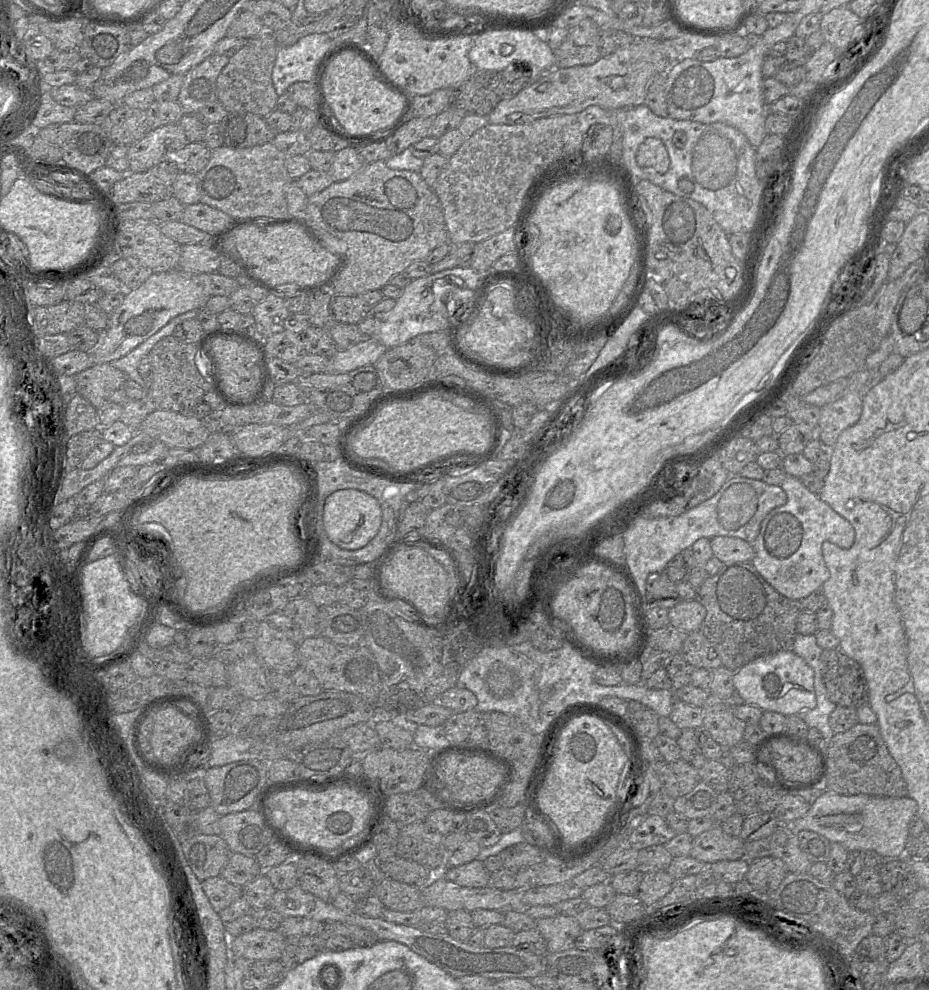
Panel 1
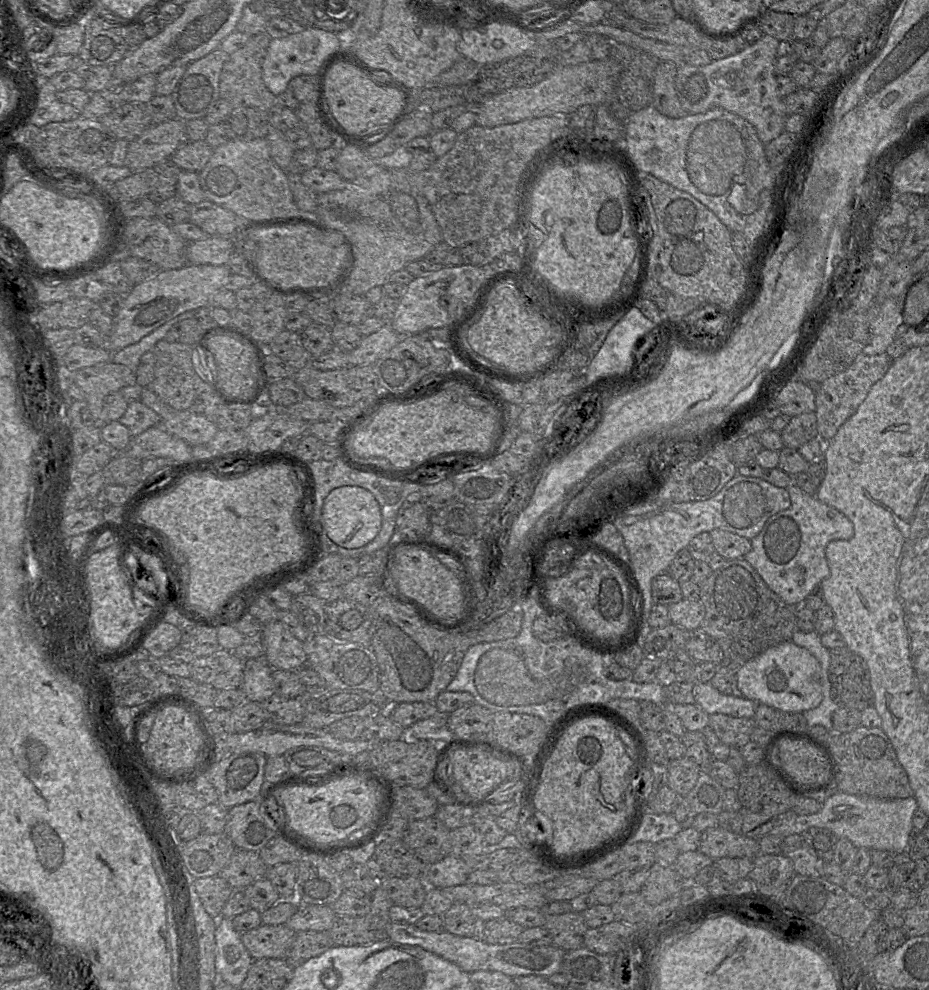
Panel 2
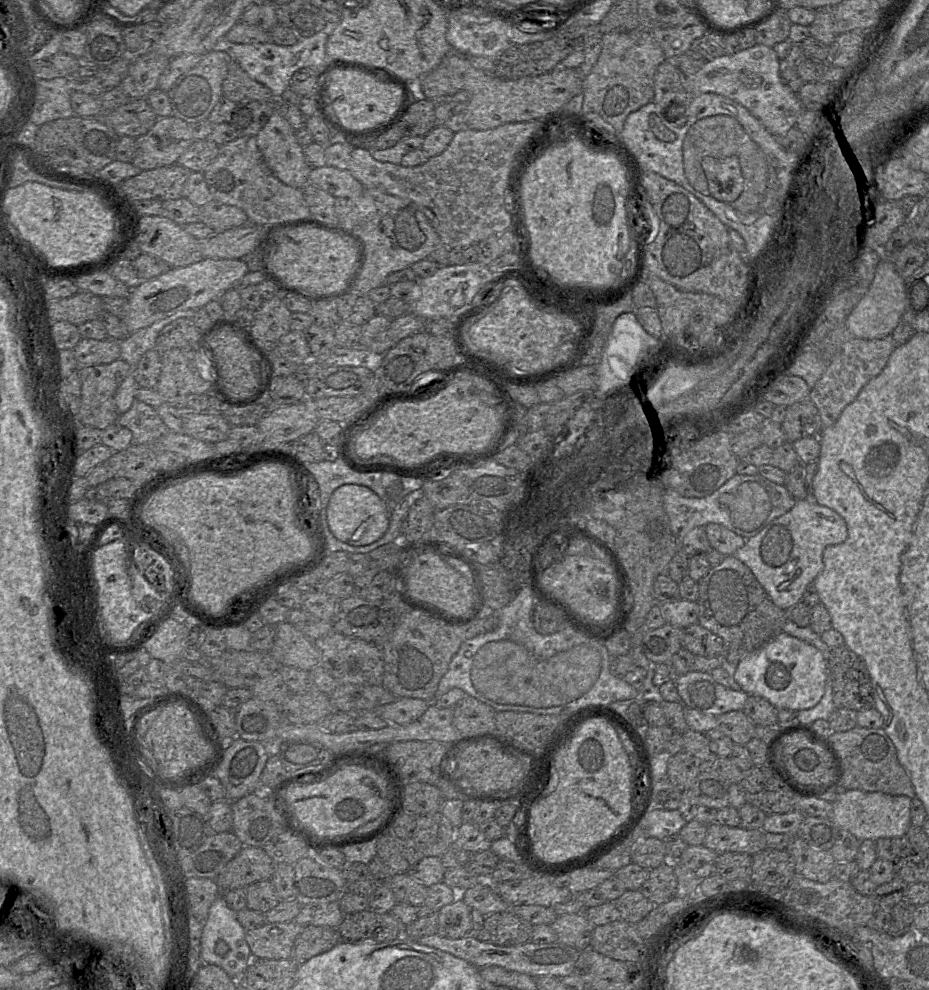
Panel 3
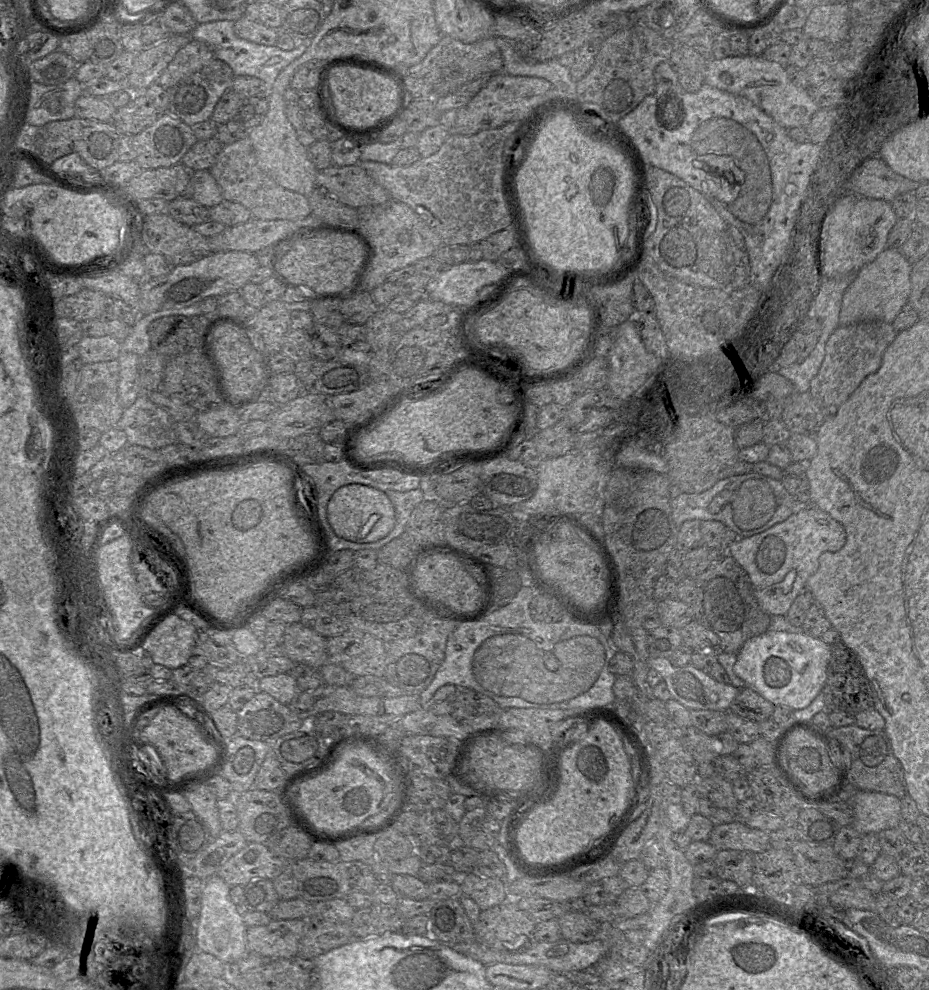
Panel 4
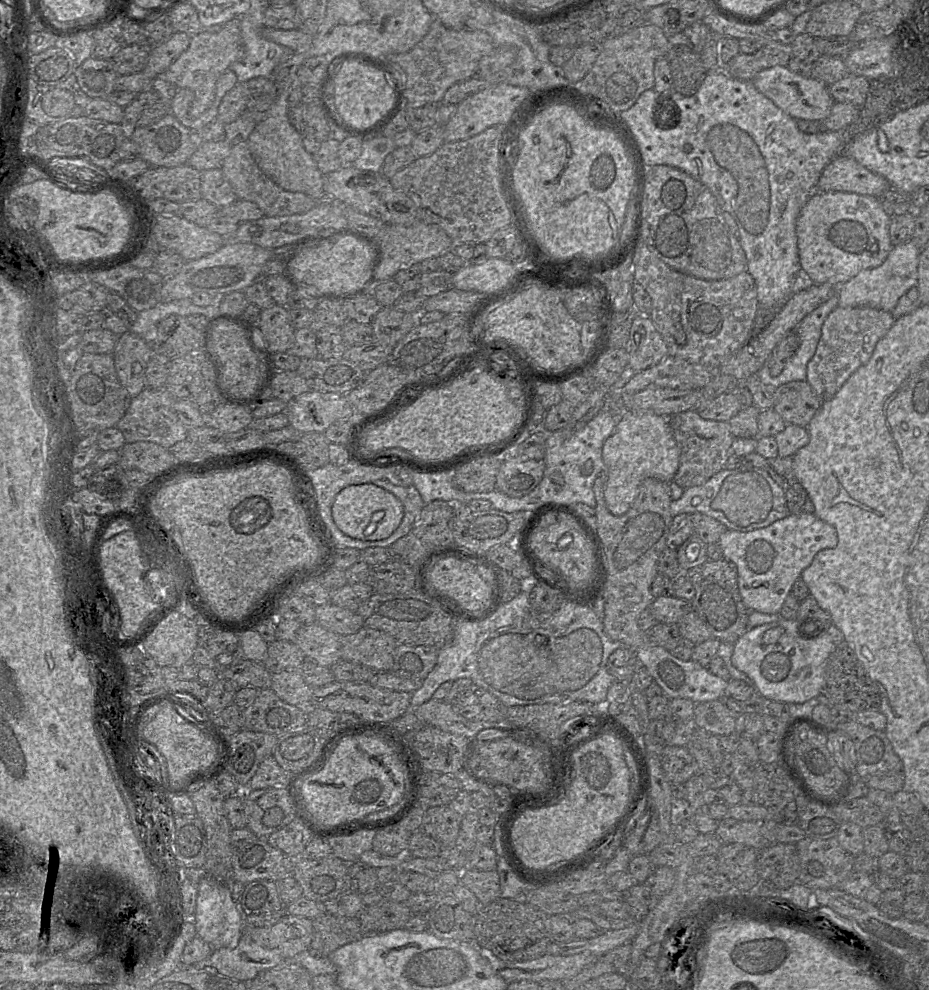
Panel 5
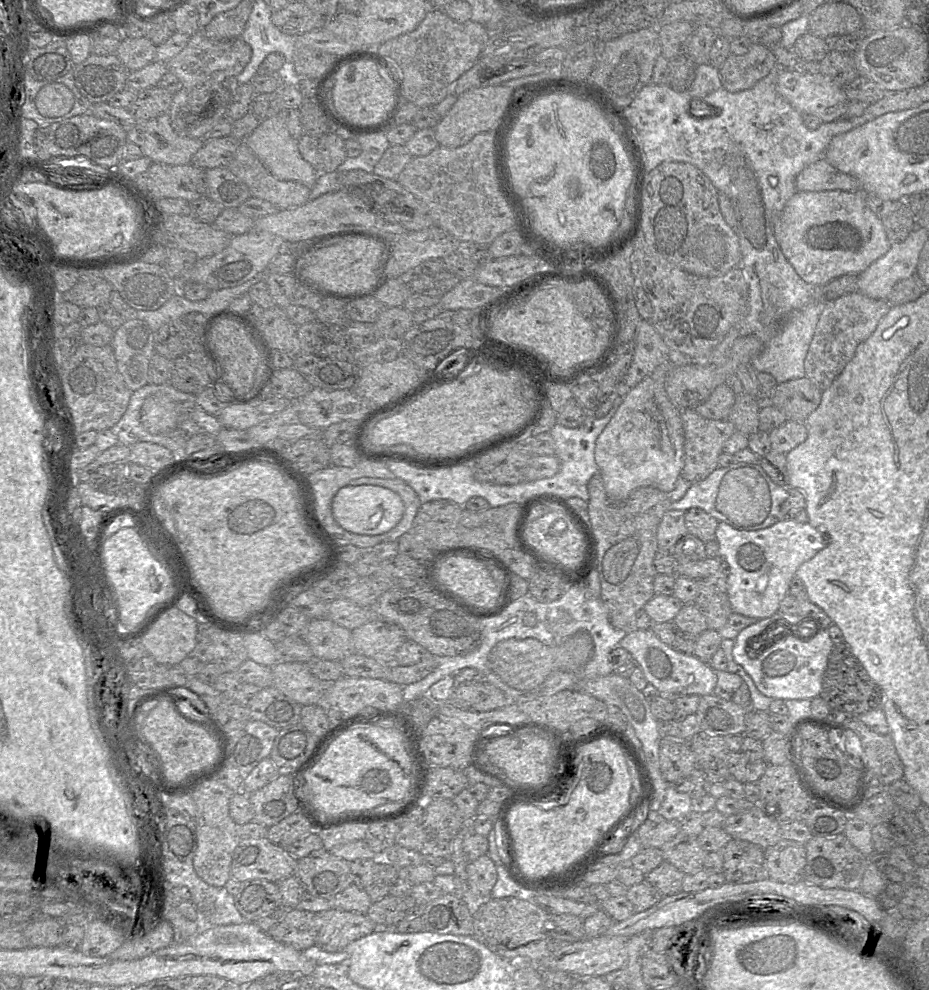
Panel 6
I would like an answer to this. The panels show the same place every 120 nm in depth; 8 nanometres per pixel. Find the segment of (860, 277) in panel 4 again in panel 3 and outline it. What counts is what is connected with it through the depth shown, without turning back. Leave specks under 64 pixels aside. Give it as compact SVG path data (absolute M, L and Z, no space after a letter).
M882 257L873 281L845 321L846 328L855 338L880 339L891 336L902 321L905 311L905 279L897 272L894 264Z

